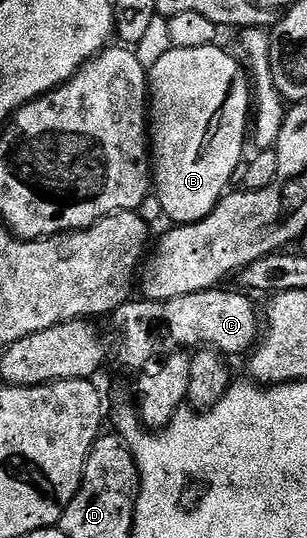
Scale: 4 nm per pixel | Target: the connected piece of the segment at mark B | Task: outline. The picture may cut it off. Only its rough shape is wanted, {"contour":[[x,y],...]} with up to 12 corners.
{"contour":[[222,45],[148,71],[152,191],[198,223],[243,166],[252,79]]}

